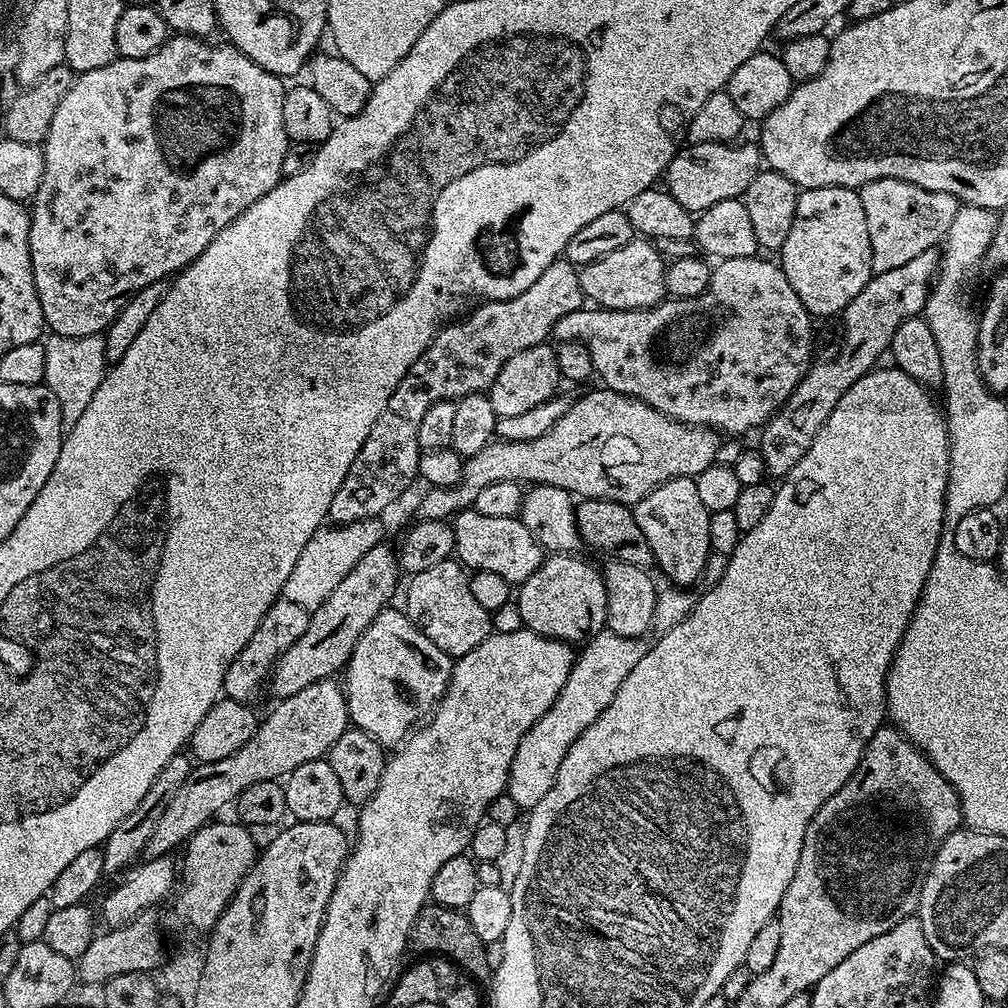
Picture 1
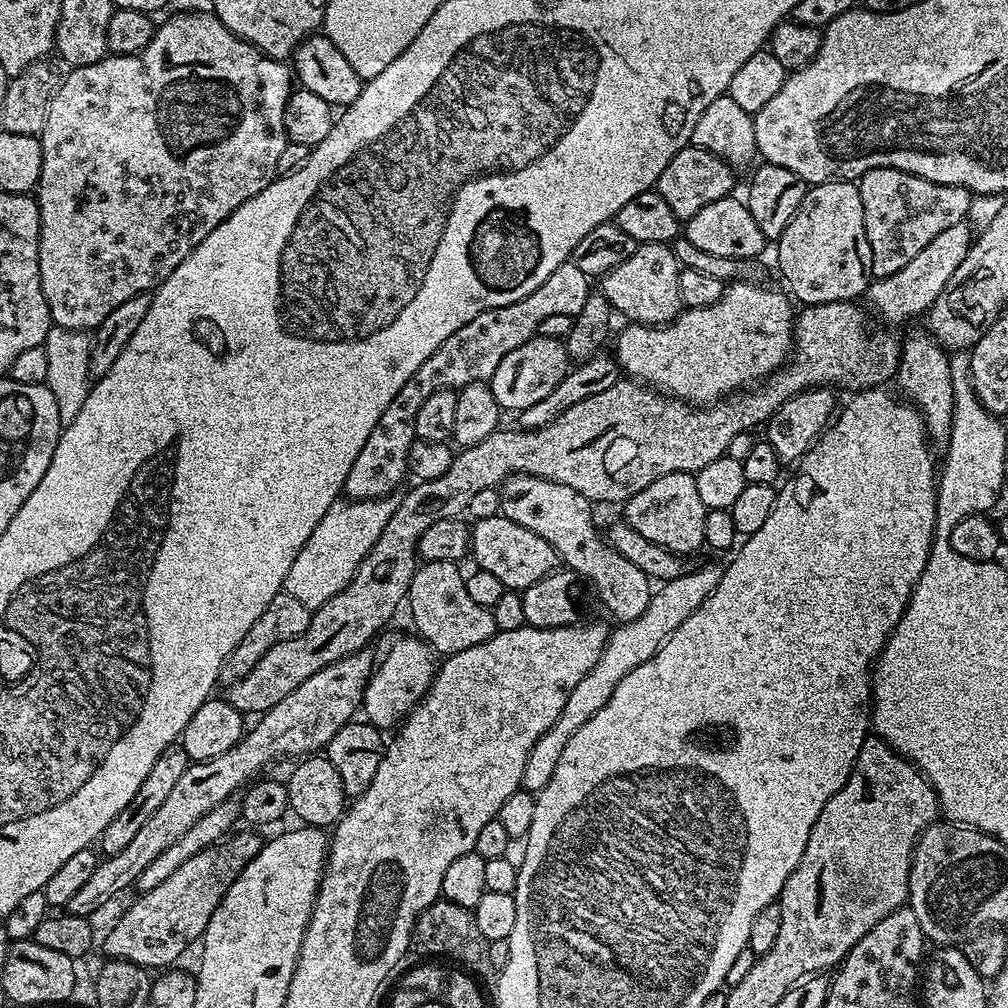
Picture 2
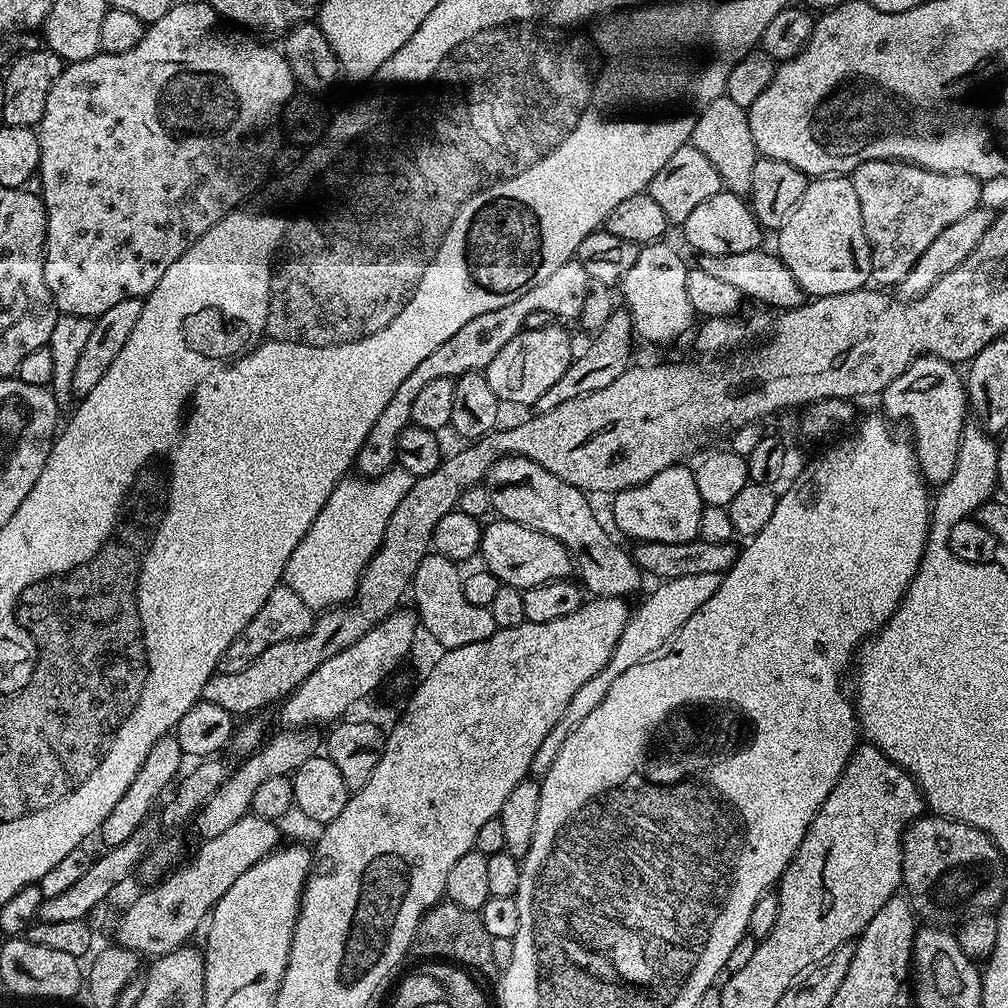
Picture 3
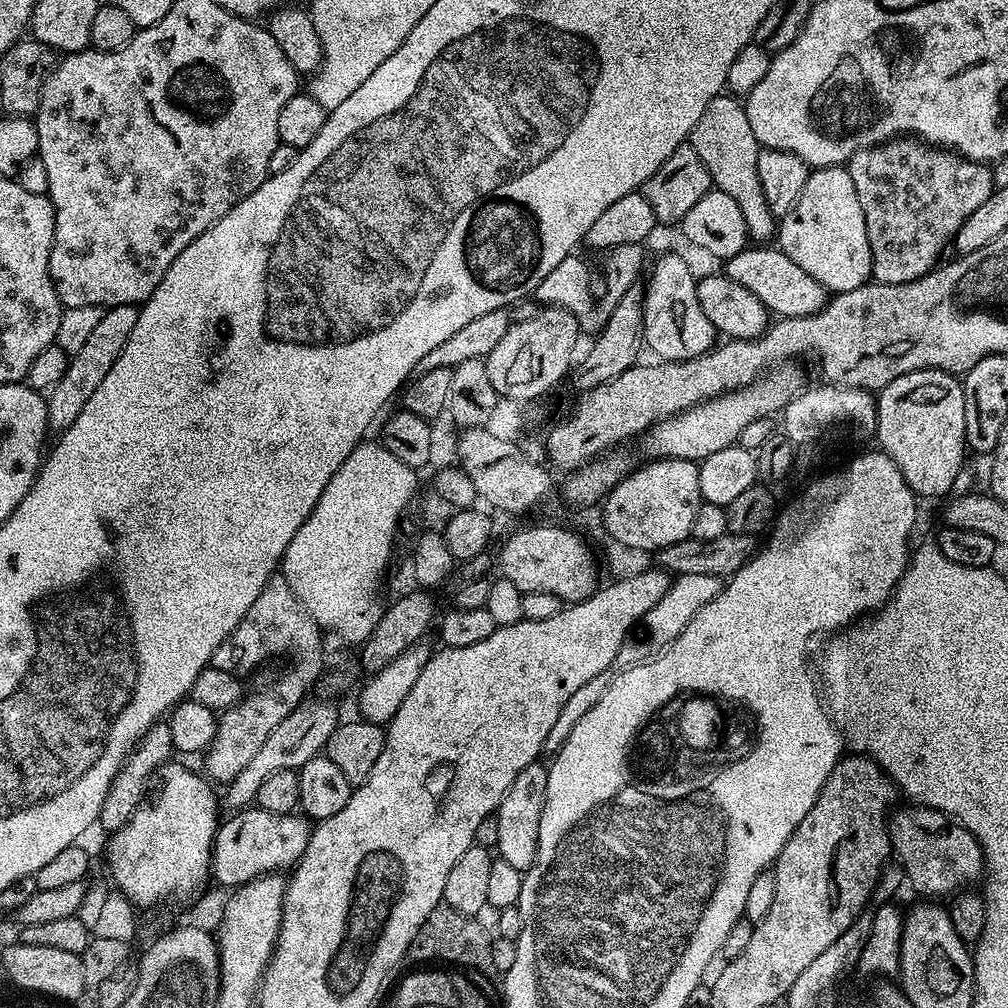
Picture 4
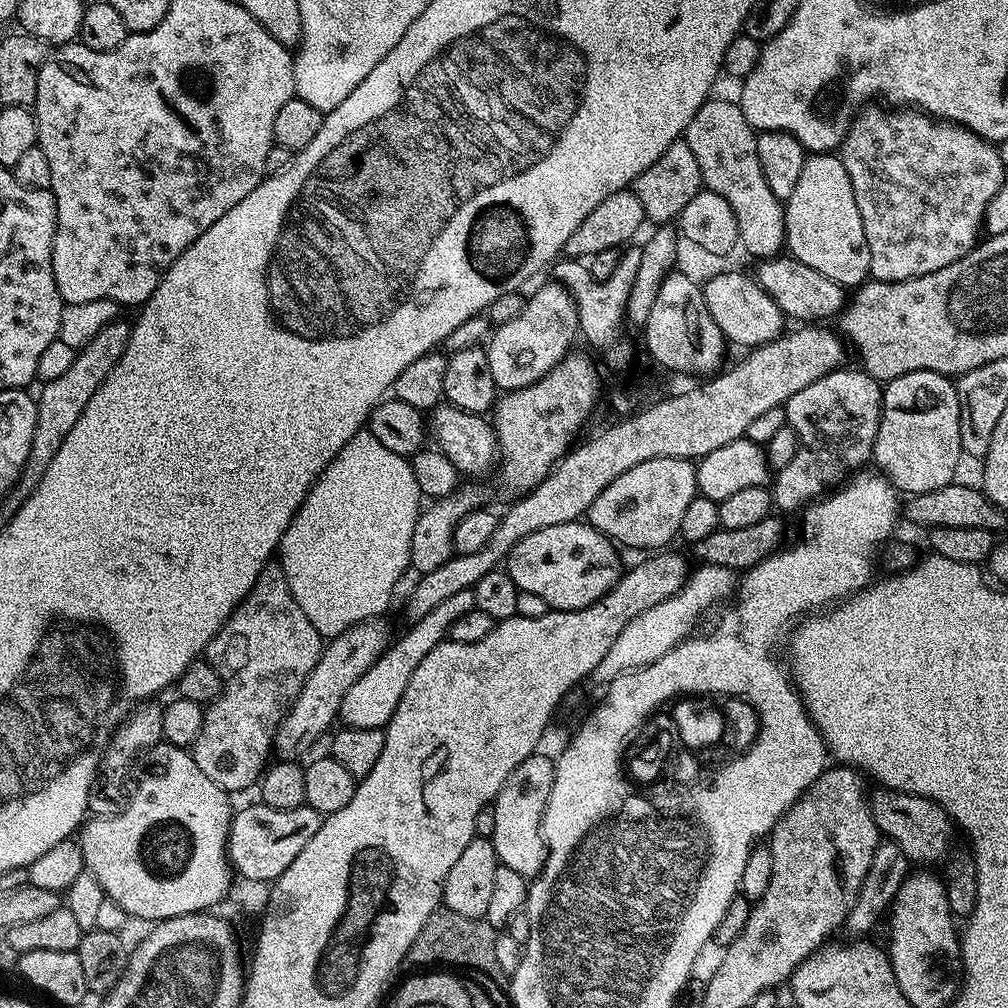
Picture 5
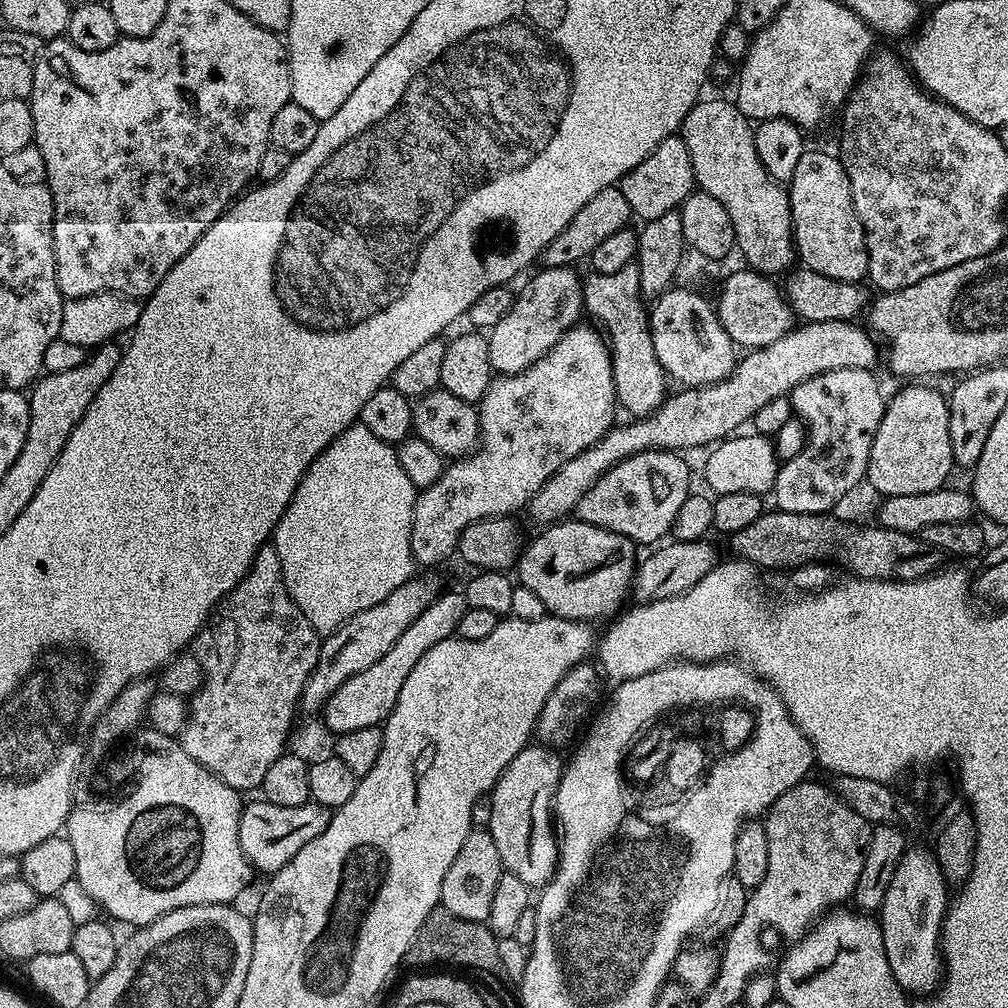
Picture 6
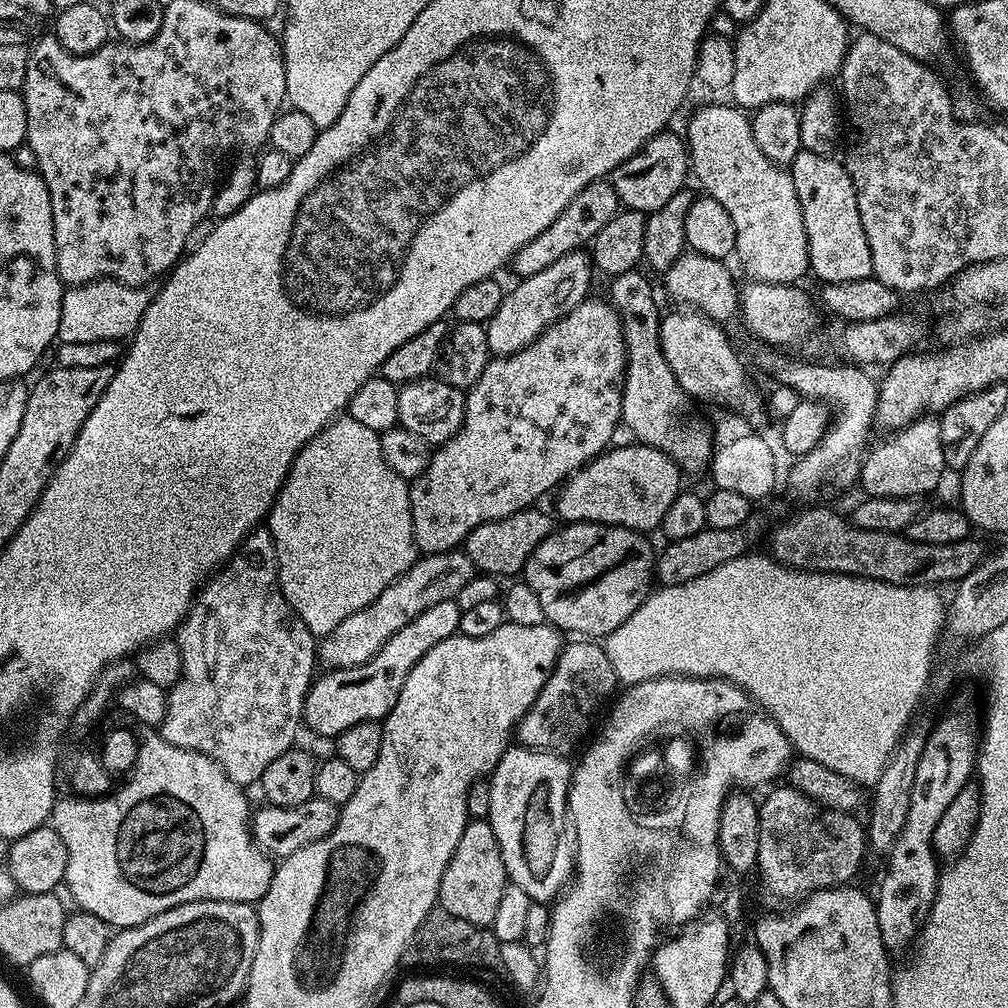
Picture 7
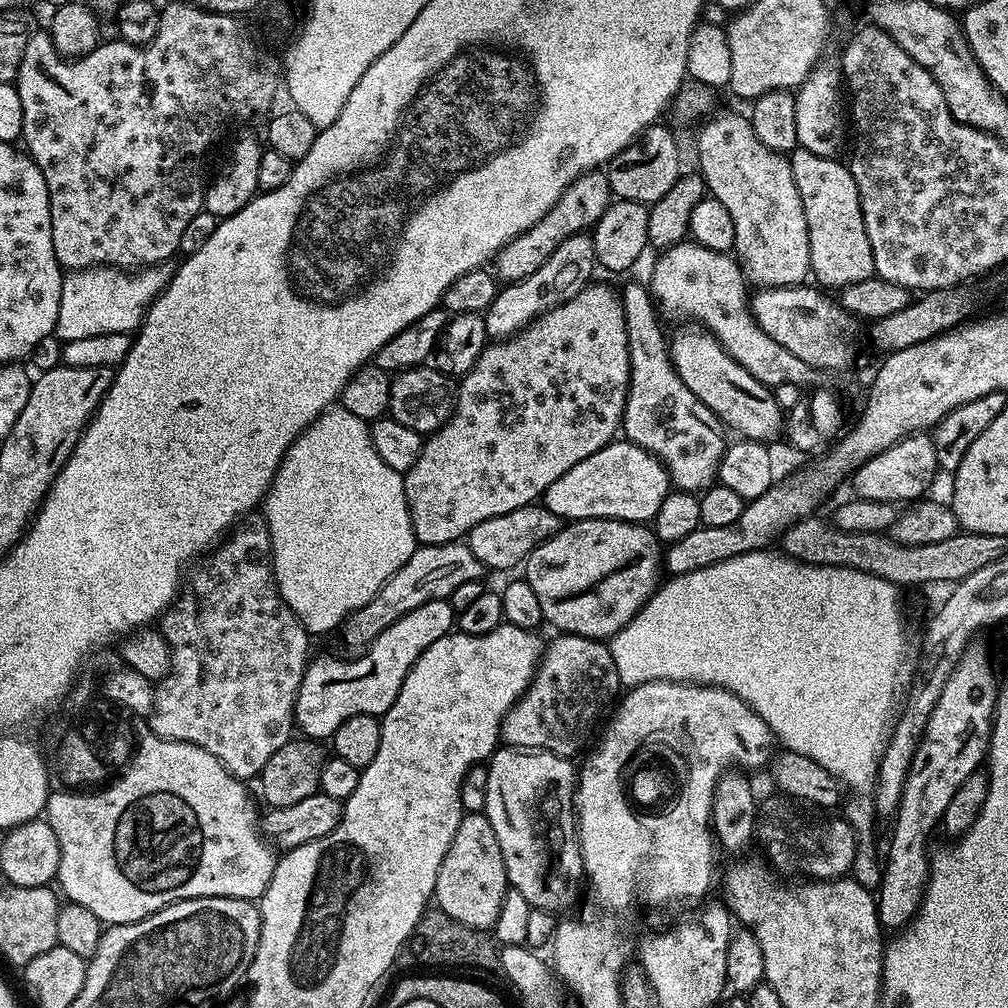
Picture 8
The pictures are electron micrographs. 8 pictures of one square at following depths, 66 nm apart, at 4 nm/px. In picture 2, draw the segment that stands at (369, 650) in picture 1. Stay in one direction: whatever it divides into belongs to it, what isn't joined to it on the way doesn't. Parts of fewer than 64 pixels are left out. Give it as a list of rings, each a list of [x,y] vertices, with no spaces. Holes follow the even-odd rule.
[[[400,636],[396,640],[392,641],[389,648],[388,648],[388,653],[385,654],[384,657],[381,658],[379,657],[378,663],[375,665],[372,677],[368,679],[368,685],[364,688],[364,699],[362,701],[362,712],[365,712],[366,715],[365,717],[368,718],[376,718],[372,716],[389,716],[390,719],[399,721],[401,718],[407,717],[408,713],[412,711],[413,708],[416,707],[417,704],[420,703],[421,698],[423,698],[424,695],[427,694],[428,688],[432,684],[432,679],[435,678],[436,676],[436,669],[438,667],[437,661],[432,661],[434,659],[434,653],[431,648],[428,647],[424,641],[420,640],[419,637],[413,636]]]

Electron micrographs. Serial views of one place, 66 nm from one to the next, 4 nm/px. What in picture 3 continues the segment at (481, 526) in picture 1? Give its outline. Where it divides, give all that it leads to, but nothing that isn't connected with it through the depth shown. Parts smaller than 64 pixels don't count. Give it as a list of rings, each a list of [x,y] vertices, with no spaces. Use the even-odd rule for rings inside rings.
[[[499,518],[493,519],[493,524],[483,525],[484,533],[480,543],[479,559],[484,559],[483,567],[494,578],[498,578],[501,584],[509,584],[521,590],[537,588],[548,583],[549,580],[562,580],[571,577],[574,572],[574,557],[571,552],[558,542],[558,538],[550,538],[550,534],[542,534],[538,530],[530,530],[518,522],[510,522]]]

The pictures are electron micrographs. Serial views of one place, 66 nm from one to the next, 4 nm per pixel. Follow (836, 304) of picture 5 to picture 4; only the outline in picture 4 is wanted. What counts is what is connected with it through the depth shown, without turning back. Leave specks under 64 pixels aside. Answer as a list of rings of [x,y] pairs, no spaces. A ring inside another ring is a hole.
[[[776,246],[743,248],[729,260],[723,261],[722,272],[738,282],[738,286],[746,286],[746,290],[750,290],[750,294],[754,294],[754,298],[758,298],[758,302],[762,302],[762,306],[776,318],[802,318],[806,314],[814,314],[822,310],[822,306],[830,299],[828,289],[814,282],[814,278],[810,278],[802,266],[796,265]]]

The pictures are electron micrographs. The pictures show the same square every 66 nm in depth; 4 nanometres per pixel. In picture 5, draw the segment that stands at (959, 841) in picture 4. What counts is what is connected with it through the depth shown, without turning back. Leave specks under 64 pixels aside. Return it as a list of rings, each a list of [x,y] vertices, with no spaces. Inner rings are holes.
[[[884,786],[876,793],[871,793],[870,803],[872,817],[878,830],[887,839],[902,846],[902,854],[906,854],[909,862],[916,866],[936,866],[948,852],[952,844],[953,821],[940,805],[932,800],[912,792],[895,792],[895,787]]]

